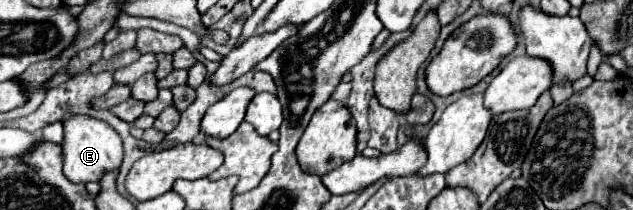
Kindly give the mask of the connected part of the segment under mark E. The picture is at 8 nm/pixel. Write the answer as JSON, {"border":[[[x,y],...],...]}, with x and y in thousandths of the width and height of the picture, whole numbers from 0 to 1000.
{"border":[[[107,552],[101,571],[101,829],[111,867],[136,876],[136,867],[158,867],[167,819],[186,810],[196,752],[193,667],[183,638],[177,600],[171,600],[161,571],[152,562],[133,562],[133,552]]]}

